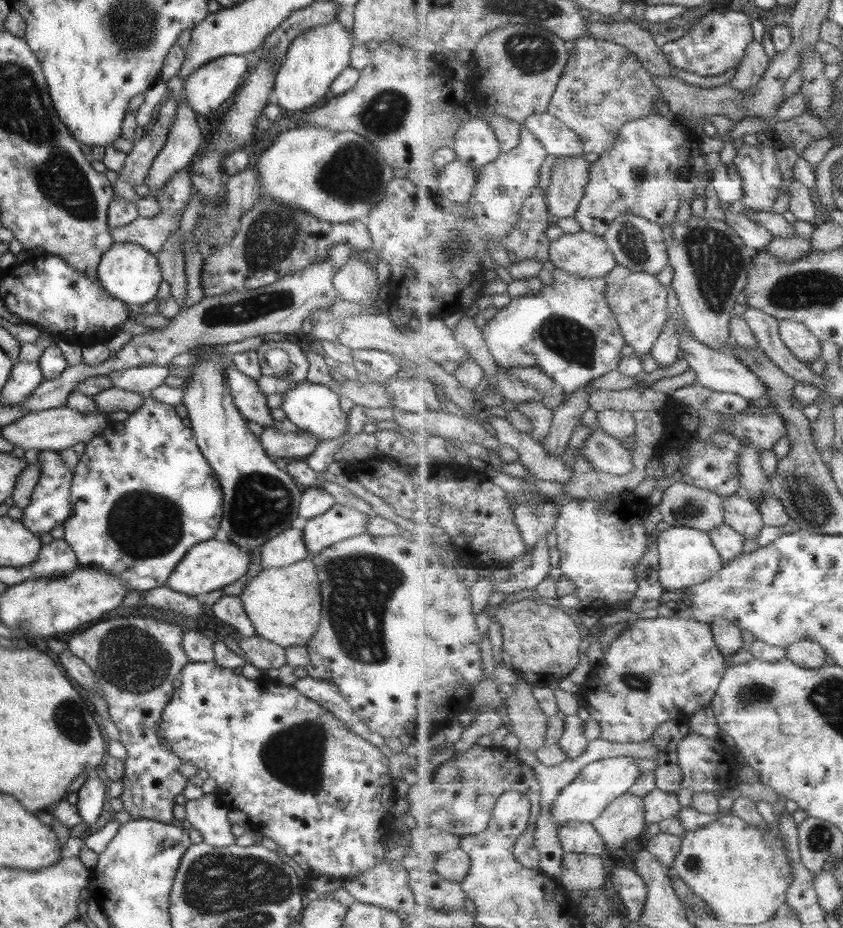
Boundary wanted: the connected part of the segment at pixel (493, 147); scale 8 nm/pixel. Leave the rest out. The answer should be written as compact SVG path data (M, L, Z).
M482 117L462 124L452 146L459 160L477 169L496 161L502 154L500 147L496 132Z

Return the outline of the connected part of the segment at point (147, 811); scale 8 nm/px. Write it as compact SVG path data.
M109 616L87 630L75 634L66 642L67 649L79 660L82 660L94 672L101 695L108 706L111 721L119 731L119 740L127 757L124 762L124 773L120 778L123 792L118 796L123 804L123 810L129 813L131 819L149 819L171 824L173 816L171 808L175 804L173 798L181 794L188 779L179 774L180 758L166 745L166 742L156 733L156 723L160 721L162 710L171 699L174 692L172 682L177 678L181 667L188 663L188 658L180 647L183 628L173 624L165 624L149 618L128 618Z

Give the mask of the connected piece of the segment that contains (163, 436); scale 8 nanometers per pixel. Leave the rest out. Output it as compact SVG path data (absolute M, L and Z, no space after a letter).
M143 394L141 404L129 413L127 419L123 421L109 420L103 430L86 442L84 450L78 457L78 463L72 470L72 486L69 489L69 502L72 504L72 510L69 511L69 516L62 524L64 530L62 539L71 547L79 566L99 570L99 573L107 573L107 575L119 579L127 589L149 591L166 586L169 574L173 573L173 568L185 557L185 552L199 542L205 542L220 535L218 528L222 515L220 486L207 461L199 452L193 431L189 427L185 427L181 419L180 416L177 416L174 406L159 402L149 394Z

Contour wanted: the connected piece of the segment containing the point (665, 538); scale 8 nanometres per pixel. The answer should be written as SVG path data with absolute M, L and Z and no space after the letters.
M673 526L659 532L659 536L657 542L660 559L658 581L666 591L681 591L708 582L726 565L721 559L720 551L717 551L711 542L712 537L708 532L689 526Z

